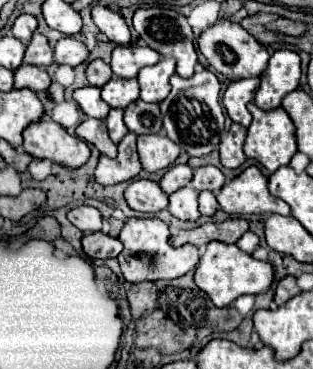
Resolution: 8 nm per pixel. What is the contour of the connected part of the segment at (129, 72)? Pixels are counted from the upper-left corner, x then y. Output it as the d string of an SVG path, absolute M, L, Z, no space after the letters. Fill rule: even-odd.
M116 45L112 51L112 59L110 59L110 67L114 71L116 77L122 79L132 79L138 75L138 71L146 65L154 65L160 61L160 53L156 53L154 49L146 47L146 45Z

